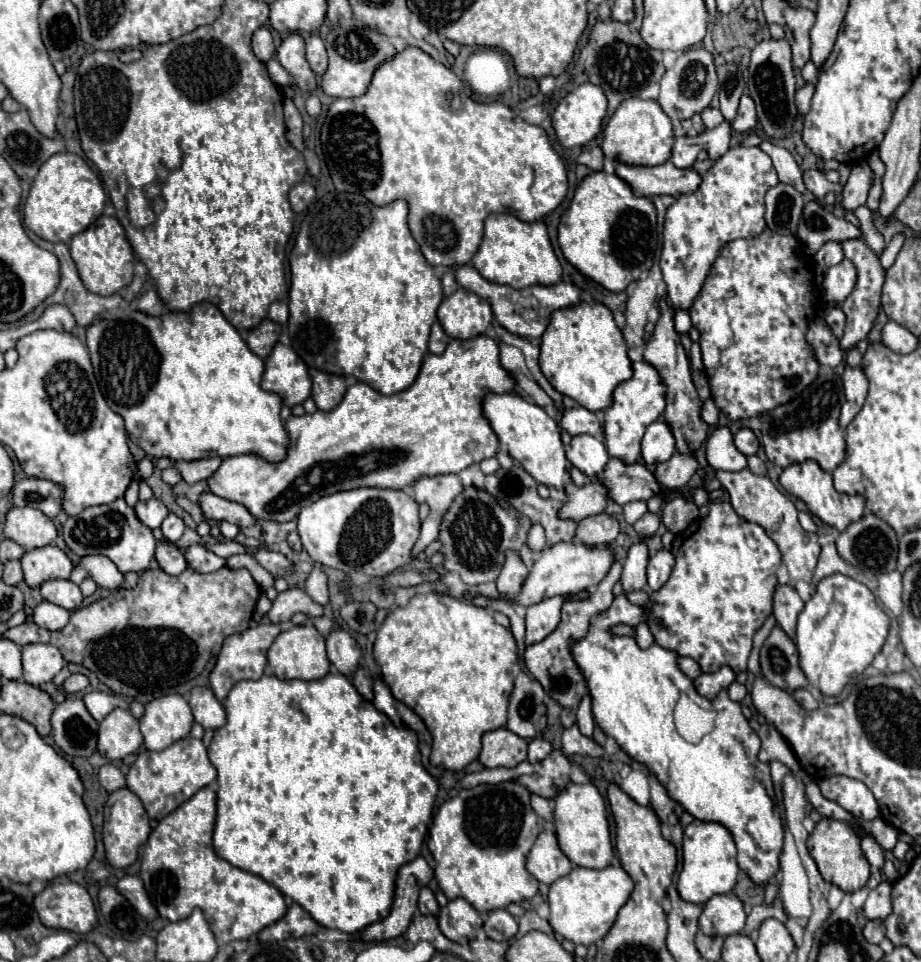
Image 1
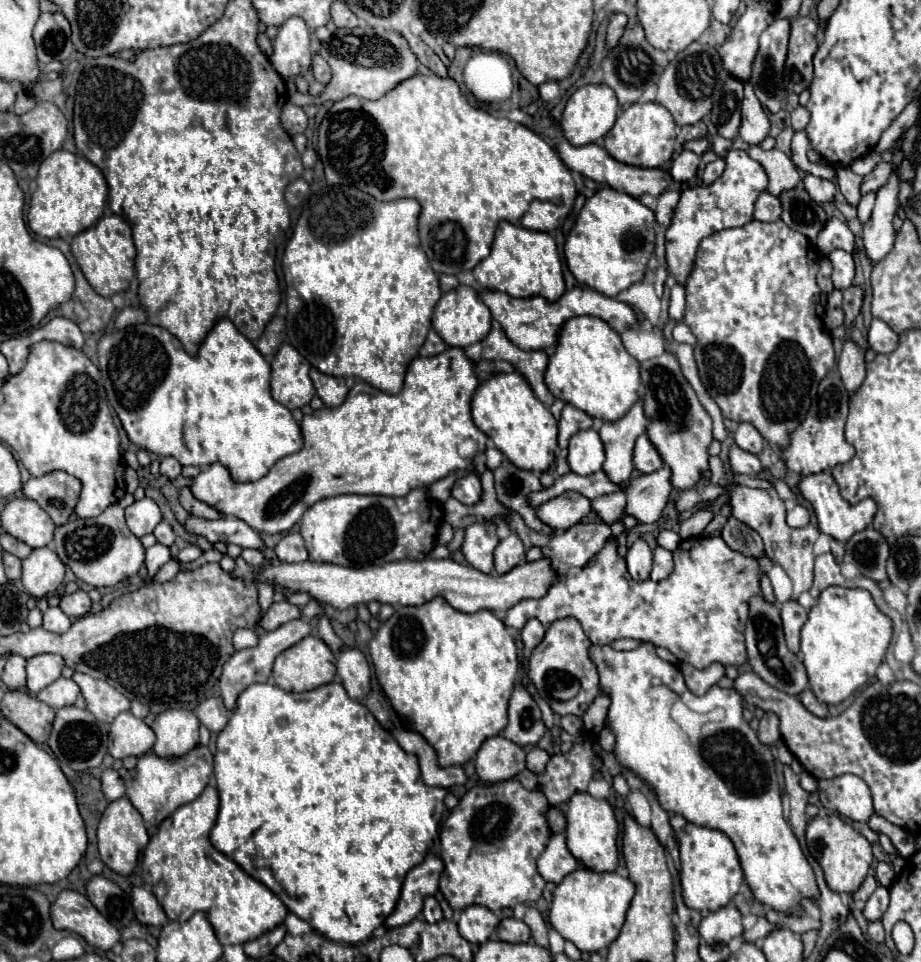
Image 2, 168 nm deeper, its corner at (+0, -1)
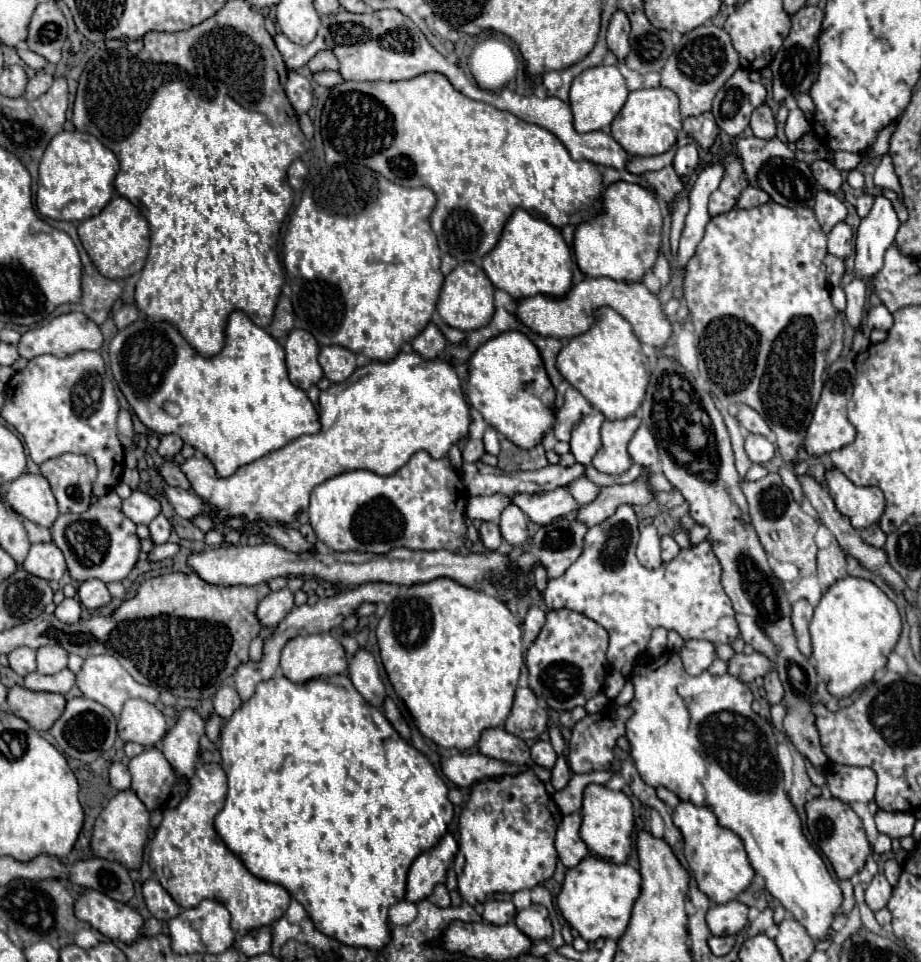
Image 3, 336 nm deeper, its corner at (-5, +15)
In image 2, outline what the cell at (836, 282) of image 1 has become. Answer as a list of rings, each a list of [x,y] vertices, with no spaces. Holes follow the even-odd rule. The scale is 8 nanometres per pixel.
[[[832,250],[828,254],[828,260],[834,266],[834,272],[832,272],[834,288],[838,288],[838,290],[848,288],[852,284],[852,278],[854,278],[854,260],[852,260],[852,254],[844,252],[844,250]]]

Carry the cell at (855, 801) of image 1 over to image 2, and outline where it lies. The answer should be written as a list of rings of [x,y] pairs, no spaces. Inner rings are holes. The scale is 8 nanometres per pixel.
[[[854,774],[820,780],[818,792],[824,808],[838,812],[850,820],[866,822],[874,814],[870,788],[864,784],[862,778]]]

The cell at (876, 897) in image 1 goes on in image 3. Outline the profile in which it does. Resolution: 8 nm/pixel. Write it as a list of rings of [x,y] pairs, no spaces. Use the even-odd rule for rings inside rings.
[[[877,874],[877,876],[871,880],[871,884],[865,888],[865,902],[869,904],[869,908],[871,908],[873,912],[877,912],[877,910],[881,910],[881,908],[887,906],[891,892],[893,892],[893,888],[891,888],[891,884],[887,882],[887,878],[885,878],[883,874]]]

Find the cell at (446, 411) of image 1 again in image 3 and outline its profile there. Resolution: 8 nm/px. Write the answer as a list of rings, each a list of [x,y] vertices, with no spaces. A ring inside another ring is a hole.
[[[399,352],[391,362],[369,362],[357,368],[349,380],[331,384],[319,396],[319,422],[321,430],[311,436],[299,436],[285,444],[283,448],[241,466],[233,476],[221,478],[213,462],[205,456],[193,456],[181,464],[187,474],[193,492],[205,502],[217,506],[221,518],[225,516],[245,516],[249,522],[293,522],[295,516],[309,506],[309,494],[321,482],[351,470],[369,470],[379,476],[393,476],[409,458],[425,450],[431,458],[441,460],[447,456],[449,448],[469,434],[471,416],[469,404],[461,388],[457,374],[451,374],[449,358],[425,360],[417,352]]]

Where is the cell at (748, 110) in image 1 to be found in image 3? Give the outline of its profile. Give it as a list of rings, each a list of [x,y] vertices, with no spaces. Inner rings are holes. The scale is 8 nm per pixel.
[[[761,104],[751,114],[751,130],[757,138],[773,138],[775,136],[775,116],[767,104]]]

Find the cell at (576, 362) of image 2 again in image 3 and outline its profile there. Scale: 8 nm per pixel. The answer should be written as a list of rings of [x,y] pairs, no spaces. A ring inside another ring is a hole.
[[[599,308],[593,326],[563,344],[557,356],[557,370],[593,404],[593,408],[601,410],[607,420],[635,414],[645,398],[649,382],[649,362],[641,350],[641,342],[635,338],[629,322],[611,308]]]

